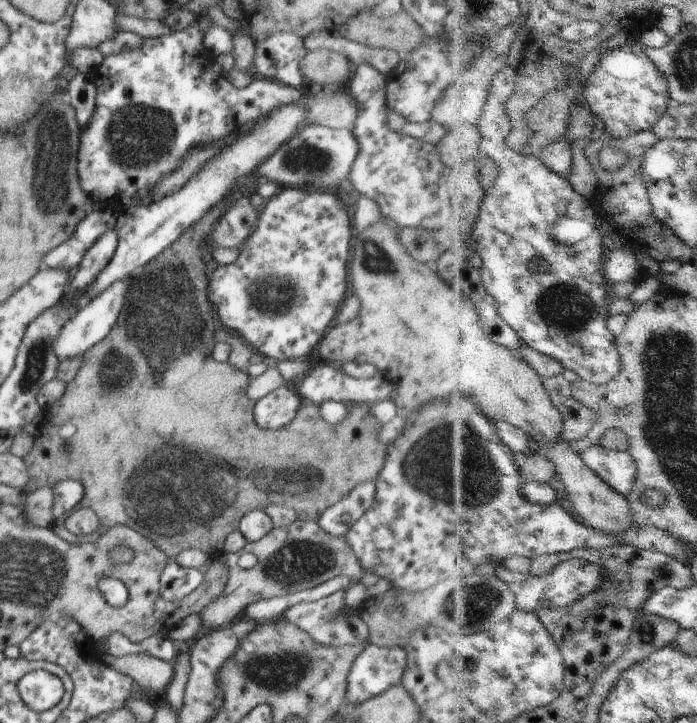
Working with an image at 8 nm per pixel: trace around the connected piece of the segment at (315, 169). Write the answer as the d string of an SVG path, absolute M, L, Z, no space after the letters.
M307 126L304 130L295 133L273 155L270 155L257 168L258 178L262 181L271 181L281 187L308 187L320 190L340 190L340 182L344 182L350 172L350 167L356 158L359 149L357 138L346 130L332 130L326 126Z

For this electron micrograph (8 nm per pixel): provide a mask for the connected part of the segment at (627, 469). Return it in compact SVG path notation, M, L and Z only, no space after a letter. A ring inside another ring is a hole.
M600 444L582 455L588 466L618 492L627 497L634 493L639 480L639 463L630 451L610 450Z

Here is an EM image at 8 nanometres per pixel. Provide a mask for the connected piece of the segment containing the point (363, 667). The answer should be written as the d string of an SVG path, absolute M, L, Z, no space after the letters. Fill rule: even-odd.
M368 644L354 660L348 673L346 704L359 705L376 695L382 694L390 687L402 686L403 674L407 669L407 652L402 647L379 647Z

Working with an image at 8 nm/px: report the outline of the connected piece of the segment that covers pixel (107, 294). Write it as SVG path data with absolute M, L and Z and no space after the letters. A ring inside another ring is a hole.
M128 278L112 282L106 290L97 294L88 304L82 306L78 314L66 326L62 327L58 338L53 344L53 349L56 351L56 356L59 360L82 355L86 350L90 350L96 342L100 342L100 340L106 338L106 334L116 324L116 320L118 320L118 316L120 316L120 312L124 308L128 286L130 286Z

